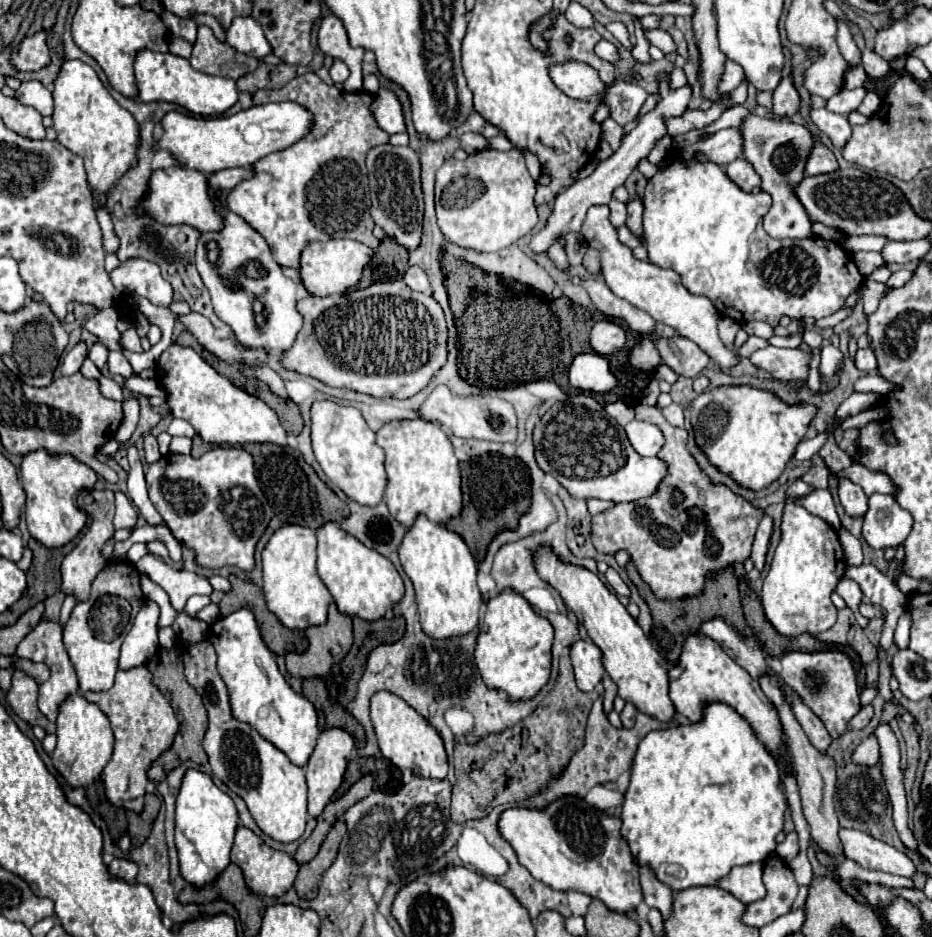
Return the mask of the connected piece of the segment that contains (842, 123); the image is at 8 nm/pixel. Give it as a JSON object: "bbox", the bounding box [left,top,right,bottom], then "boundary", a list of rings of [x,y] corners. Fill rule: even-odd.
{"bbox":[810,109,852,149],"boundary":[[[810,109],[810,119],[822,133],[828,135],[832,145],[838,149],[842,149],[852,135],[852,127],[844,115],[830,113],[828,109]]]}

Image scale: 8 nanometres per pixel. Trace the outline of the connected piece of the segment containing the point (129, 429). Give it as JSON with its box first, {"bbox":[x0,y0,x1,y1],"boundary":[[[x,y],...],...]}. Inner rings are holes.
{"bbox":[114,397,139,443],"boundary":[[[130,397],[122,403],[123,408],[123,419],[118,427],[118,433],[114,435],[114,439],[118,443],[126,443],[130,441],[134,429],[136,429],[136,423],[139,421],[139,401],[136,397]]]}

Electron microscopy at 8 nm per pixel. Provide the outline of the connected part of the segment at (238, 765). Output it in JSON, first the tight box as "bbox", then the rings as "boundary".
{"bbox":[184,641,308,843],"boundary":[[[202,641],[186,649],[184,675],[186,681],[200,693],[208,709],[210,727],[204,737],[204,751],[210,759],[212,775],[244,799],[250,815],[264,835],[280,843],[292,843],[300,839],[304,835],[308,817],[304,769],[290,763],[290,759],[280,749],[262,739],[250,725],[232,717],[228,691],[216,671],[216,653],[210,641]]]}

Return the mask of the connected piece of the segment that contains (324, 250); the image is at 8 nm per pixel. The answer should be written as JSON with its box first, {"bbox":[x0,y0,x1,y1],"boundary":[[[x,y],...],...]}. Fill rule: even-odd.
{"bbox":[300,239,374,297],"boundary":[[[332,239],[326,243],[310,243],[300,259],[300,275],[304,287],[316,295],[316,297],[326,297],[326,295],[336,295],[344,293],[350,287],[358,285],[364,267],[372,259],[374,249],[366,247],[364,243],[352,241],[352,239]]]}

